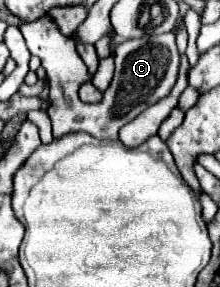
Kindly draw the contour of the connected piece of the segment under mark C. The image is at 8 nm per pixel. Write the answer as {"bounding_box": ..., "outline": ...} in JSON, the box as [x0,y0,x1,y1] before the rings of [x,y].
{"bounding_box":[21,16,181,140],"outline":[[[41,16],[39,20],[23,24],[21,34],[29,52],[41,60],[49,78],[51,108],[47,114],[51,118],[55,138],[71,132],[87,132],[97,140],[117,140],[119,128],[157,100],[165,98],[178,78],[181,54],[175,46],[173,32],[149,36],[147,40],[125,40],[115,46],[115,76],[111,88],[103,92],[103,100],[99,104],[81,104],[77,91],[83,84],[91,82],[91,72],[75,50],[75,42],[55,28],[51,16]]]}

